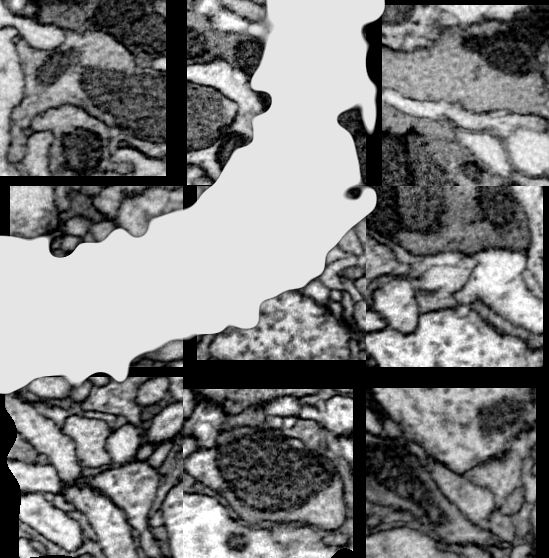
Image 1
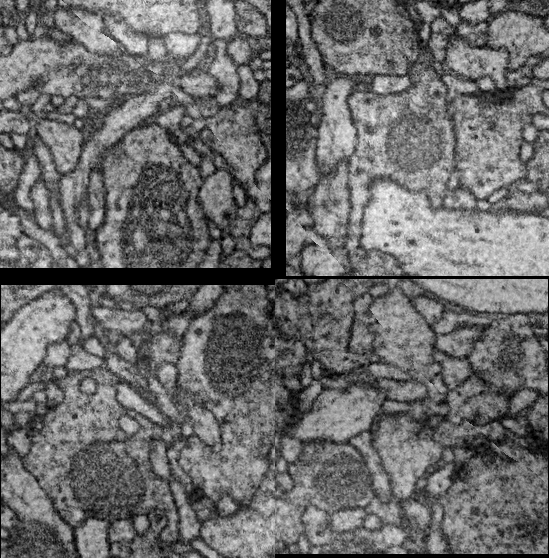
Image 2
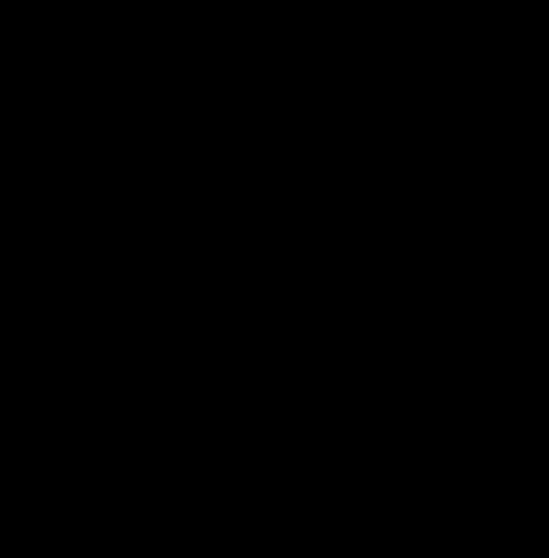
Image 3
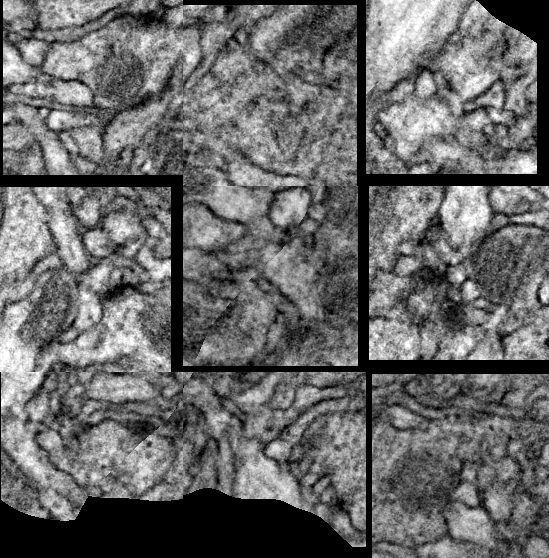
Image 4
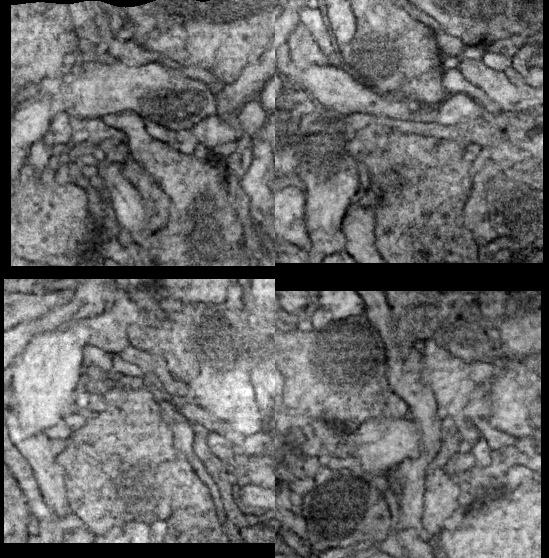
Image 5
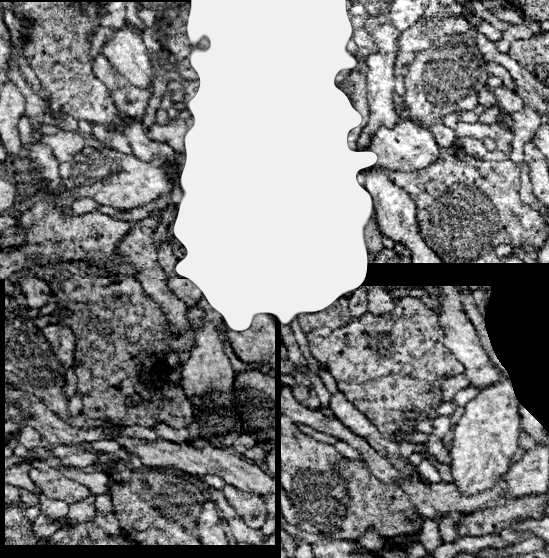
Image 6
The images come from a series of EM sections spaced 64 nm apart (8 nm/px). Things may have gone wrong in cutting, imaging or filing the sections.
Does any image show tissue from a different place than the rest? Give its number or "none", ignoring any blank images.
1

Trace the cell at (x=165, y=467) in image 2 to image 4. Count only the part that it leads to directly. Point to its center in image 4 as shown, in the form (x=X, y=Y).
(x=402, y=417)

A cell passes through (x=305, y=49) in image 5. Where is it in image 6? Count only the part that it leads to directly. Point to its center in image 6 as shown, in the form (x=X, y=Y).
(x=250, y=506)

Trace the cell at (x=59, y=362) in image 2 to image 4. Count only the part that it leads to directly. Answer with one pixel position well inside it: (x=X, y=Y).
(x=281, y=449)

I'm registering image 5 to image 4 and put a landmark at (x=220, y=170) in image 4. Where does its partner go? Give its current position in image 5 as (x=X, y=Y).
(x=355, y=191)

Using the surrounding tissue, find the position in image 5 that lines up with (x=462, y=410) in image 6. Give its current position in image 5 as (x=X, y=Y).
(x=64, y=418)

